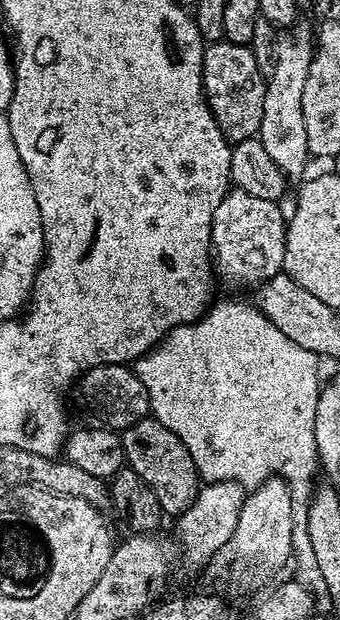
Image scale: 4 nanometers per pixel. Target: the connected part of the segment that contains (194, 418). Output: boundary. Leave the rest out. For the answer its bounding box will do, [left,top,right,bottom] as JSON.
[135,301,323,574]

